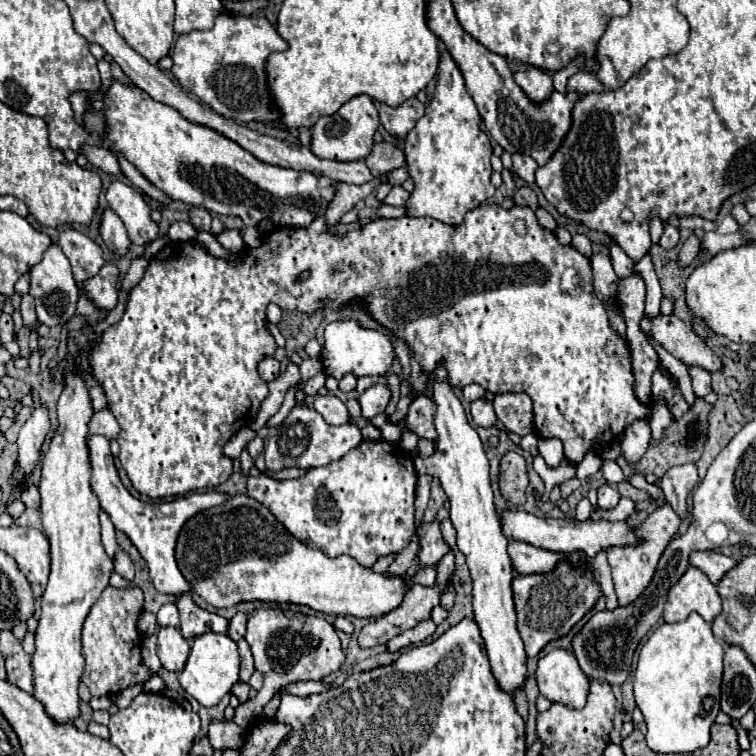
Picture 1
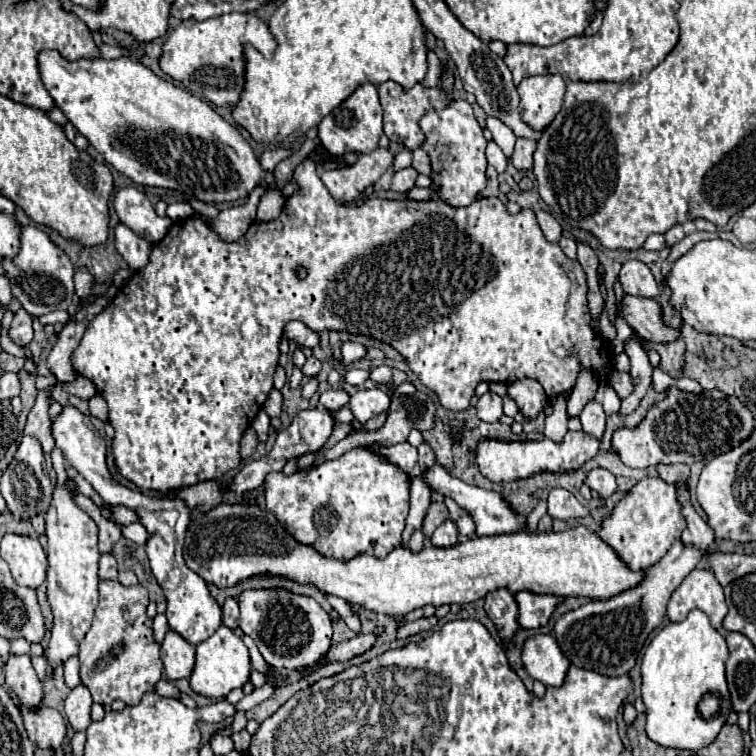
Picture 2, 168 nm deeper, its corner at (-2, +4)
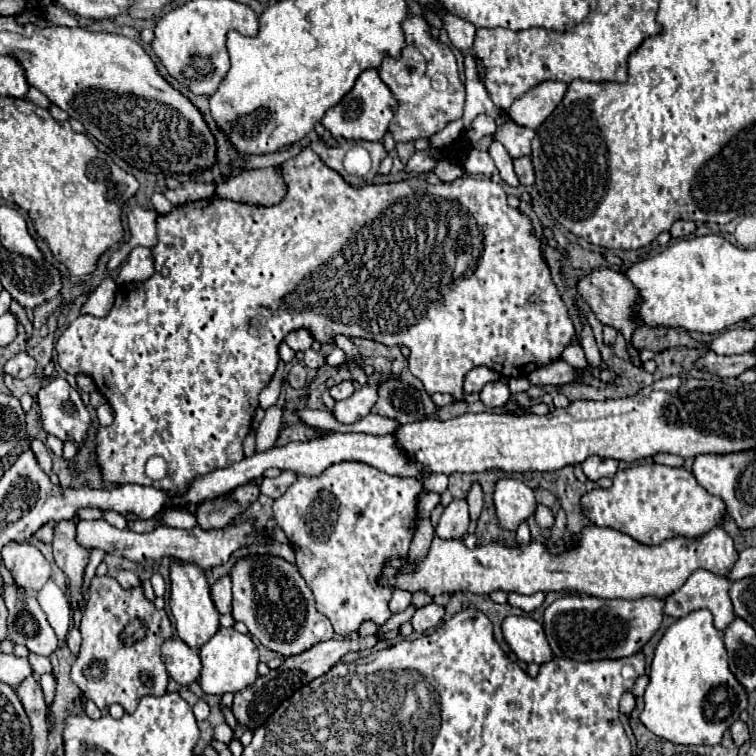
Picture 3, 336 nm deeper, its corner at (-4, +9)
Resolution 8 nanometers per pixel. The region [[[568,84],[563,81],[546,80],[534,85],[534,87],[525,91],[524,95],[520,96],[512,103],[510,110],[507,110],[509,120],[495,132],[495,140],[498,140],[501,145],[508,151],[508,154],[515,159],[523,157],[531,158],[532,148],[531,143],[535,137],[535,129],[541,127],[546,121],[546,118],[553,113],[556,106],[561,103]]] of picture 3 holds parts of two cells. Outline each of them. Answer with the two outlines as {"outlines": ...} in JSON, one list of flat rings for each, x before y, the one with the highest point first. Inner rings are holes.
{"outlines":[[[563,81,537,83,512,103,510,110,507,110,509,120,521,127,538,129,561,103,567,88,568,84]],[[508,120,495,132,495,140,508,151,508,154,515,159,523,157,531,158,531,143,535,137,535,129,521,127,511,120]]]}

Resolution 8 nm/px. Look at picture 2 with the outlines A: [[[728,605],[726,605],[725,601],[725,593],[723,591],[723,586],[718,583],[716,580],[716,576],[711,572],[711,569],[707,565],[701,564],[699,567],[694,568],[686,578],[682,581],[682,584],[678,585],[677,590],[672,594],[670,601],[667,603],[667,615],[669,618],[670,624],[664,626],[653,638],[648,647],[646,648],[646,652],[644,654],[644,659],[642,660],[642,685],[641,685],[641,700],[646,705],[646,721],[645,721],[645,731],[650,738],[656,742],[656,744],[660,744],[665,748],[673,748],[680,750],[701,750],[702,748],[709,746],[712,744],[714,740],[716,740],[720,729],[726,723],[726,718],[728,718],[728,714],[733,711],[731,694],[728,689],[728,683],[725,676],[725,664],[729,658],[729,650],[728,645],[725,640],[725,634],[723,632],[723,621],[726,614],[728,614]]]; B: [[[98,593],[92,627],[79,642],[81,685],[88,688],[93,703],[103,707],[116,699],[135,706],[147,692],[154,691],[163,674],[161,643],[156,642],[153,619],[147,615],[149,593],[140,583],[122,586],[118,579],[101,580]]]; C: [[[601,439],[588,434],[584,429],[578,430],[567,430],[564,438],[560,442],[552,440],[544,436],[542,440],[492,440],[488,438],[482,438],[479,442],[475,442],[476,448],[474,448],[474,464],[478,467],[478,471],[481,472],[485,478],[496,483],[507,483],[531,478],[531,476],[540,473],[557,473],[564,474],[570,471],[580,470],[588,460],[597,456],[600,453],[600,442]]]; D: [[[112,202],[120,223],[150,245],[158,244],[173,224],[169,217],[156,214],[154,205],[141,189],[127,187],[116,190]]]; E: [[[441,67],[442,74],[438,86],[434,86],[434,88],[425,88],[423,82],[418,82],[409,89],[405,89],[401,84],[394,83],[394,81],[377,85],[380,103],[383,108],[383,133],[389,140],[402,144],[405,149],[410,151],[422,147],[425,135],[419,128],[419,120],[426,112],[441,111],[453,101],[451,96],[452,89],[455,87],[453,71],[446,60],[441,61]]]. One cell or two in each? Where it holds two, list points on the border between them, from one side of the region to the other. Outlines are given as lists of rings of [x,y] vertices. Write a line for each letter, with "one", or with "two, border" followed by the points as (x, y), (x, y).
A: two, border (670, 622), (681, 621), (692, 609), (701, 609), (706, 614), (709, 623), (722, 632)
B: one
C: one
D: one
E: one

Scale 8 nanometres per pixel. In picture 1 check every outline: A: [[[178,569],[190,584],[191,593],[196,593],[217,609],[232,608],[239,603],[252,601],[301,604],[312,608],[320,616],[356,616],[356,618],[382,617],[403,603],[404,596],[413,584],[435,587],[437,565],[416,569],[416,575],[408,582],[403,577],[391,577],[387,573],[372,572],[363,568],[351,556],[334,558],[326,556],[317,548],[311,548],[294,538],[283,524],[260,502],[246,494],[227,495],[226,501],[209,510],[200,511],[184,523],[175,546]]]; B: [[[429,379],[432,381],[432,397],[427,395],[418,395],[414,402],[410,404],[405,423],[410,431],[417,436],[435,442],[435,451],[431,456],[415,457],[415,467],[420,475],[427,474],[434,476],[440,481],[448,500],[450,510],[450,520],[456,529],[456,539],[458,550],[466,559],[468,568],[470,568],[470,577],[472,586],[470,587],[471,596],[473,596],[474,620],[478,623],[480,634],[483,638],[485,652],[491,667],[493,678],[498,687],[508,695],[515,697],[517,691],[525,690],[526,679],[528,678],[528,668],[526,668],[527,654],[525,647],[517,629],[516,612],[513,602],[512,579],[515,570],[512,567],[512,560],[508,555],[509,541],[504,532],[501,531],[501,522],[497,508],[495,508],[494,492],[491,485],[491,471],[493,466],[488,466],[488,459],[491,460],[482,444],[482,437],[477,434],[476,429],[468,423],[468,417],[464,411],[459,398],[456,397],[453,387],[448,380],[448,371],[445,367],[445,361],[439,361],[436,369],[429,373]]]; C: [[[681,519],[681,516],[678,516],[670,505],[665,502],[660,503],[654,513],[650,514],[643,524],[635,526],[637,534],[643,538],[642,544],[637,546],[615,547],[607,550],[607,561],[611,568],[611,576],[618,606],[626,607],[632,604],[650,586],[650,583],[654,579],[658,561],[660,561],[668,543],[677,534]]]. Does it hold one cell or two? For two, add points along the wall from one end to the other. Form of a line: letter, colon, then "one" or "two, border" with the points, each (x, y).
A: one
B: two, border (433, 399), (435, 410), (432, 420), (436, 430), (435, 442)
C: one

